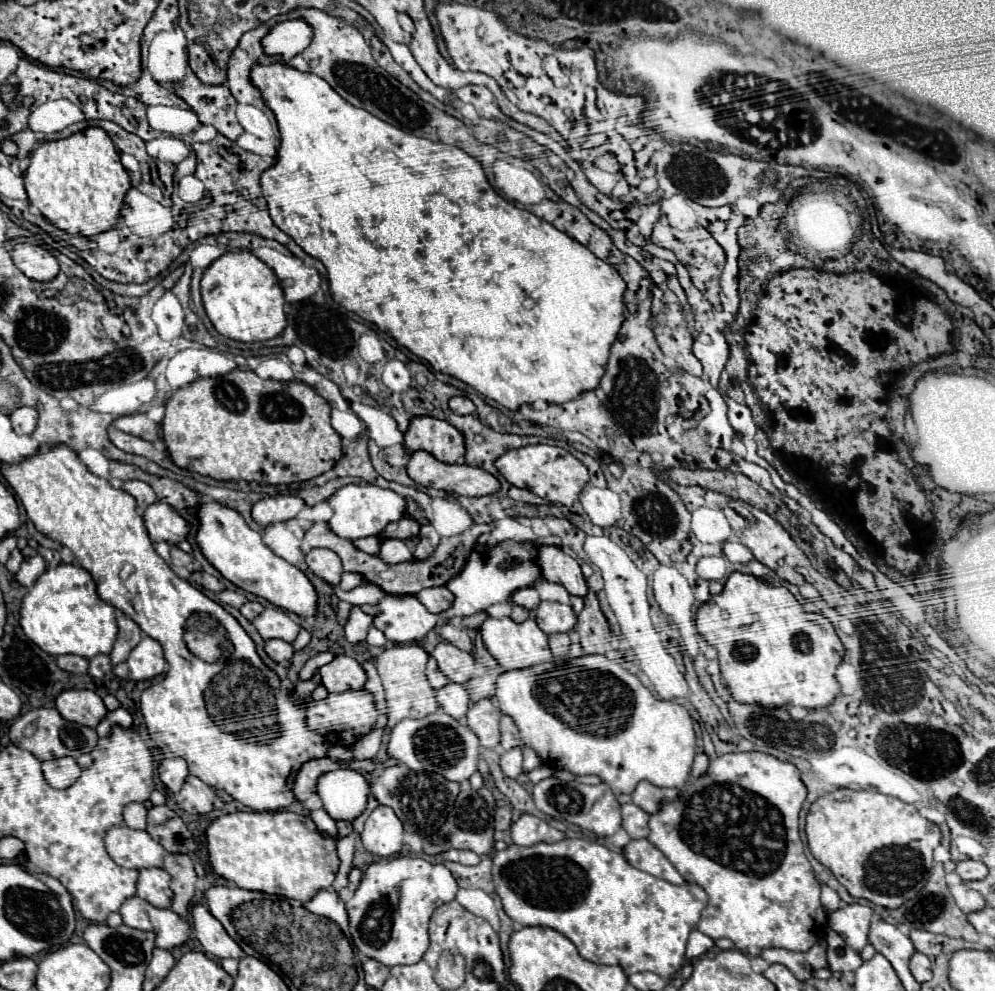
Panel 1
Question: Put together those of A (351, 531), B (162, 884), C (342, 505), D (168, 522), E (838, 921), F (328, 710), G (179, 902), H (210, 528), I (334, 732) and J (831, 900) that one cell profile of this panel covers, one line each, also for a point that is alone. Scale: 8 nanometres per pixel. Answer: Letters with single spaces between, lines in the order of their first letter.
A C
B
D
E
F I
G
H
J

